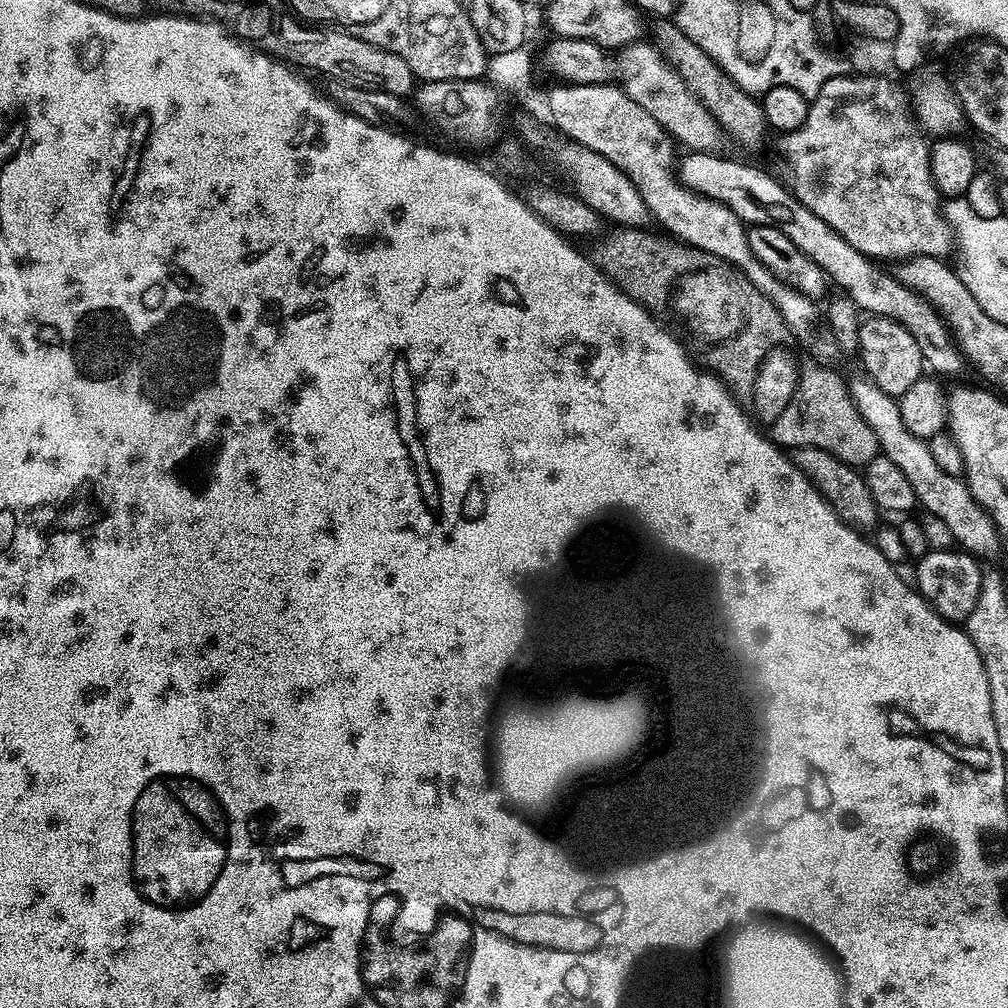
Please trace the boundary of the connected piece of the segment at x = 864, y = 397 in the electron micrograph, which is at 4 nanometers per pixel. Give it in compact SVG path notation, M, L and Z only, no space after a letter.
M859 379L848 384L848 393L852 395L854 406L858 414L862 414L866 426L874 430L874 438L878 438L882 455L890 458L890 462L894 462L894 466L898 466L898 470L906 474L910 486L914 486L917 505L921 509L924 507L923 511L927 515L942 518L942 522L946 522L947 528L950 529L950 534L954 534L956 544L968 555L981 562L994 559L1000 552L1002 541L991 512L986 511L976 501L961 477L946 474L946 470L939 468L938 462L934 462L934 457L930 454L927 440L918 438L910 434L910 430L906 430L905 424L902 423L899 399L880 390L870 379Z

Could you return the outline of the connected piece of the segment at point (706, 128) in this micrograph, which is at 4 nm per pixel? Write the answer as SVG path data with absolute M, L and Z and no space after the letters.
M641 42L623 49L622 87L630 98L634 98L634 102L638 102L638 106L642 106L642 110L646 110L646 114L654 117L667 130L677 145L685 144L688 152L715 153L719 149L716 147L722 137L720 123L689 90L655 43Z

